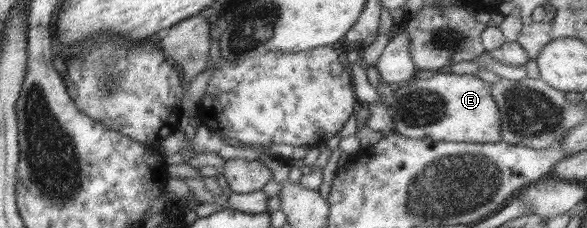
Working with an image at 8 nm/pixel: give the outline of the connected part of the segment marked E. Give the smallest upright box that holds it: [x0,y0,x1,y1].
[388,72,502,143]

